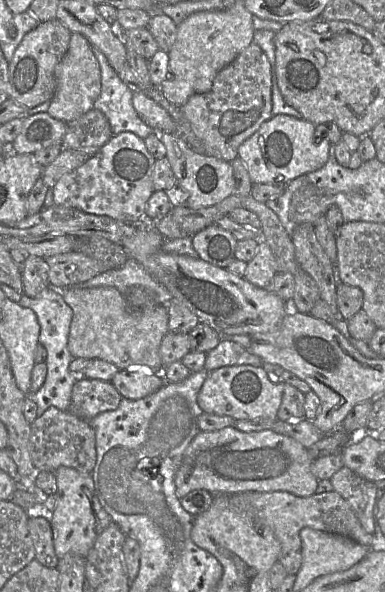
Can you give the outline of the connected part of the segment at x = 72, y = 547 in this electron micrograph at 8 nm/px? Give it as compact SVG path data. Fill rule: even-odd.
M60 467L54 471L54 475L57 482L57 503L49 520L55 553L59 559L68 553L87 558L97 537L111 525L111 517L99 502L91 474L81 473L70 467Z

